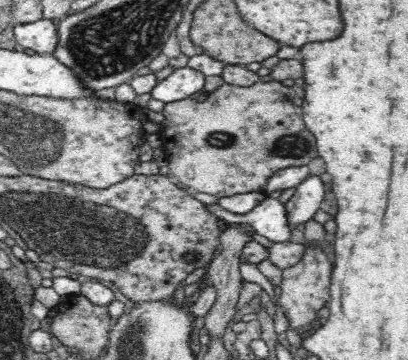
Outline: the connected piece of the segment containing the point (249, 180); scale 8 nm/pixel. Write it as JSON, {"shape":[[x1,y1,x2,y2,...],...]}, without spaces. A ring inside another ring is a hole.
{"shape":[[272,80,258,81,249,87,225,83,207,97,188,97,166,104,162,110,165,121,160,132,171,176,191,192,208,193,219,198,262,189,276,169,308,165,319,153,315,137,303,120,301,105,304,97,303,87,296,84,286,87,282,82],[272,157,274,167,260,167,266,161,272,161]]}

